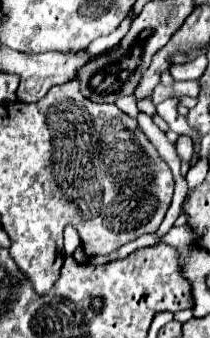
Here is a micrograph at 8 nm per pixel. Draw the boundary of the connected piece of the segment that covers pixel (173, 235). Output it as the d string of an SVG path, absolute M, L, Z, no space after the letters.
M173 226L173 228L161 238L161 242L169 244L169 246L173 246L173 248L187 248L191 238L193 238L193 236L189 236L189 228L187 228L187 226L179 226L179 228Z

